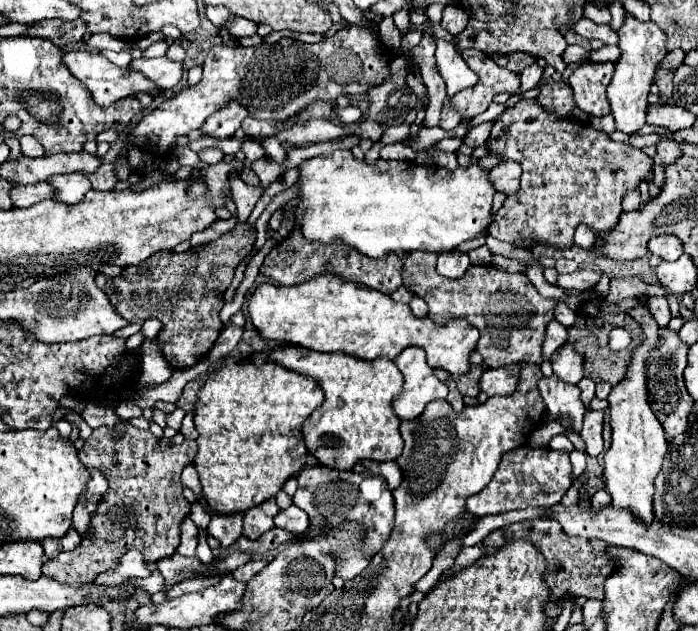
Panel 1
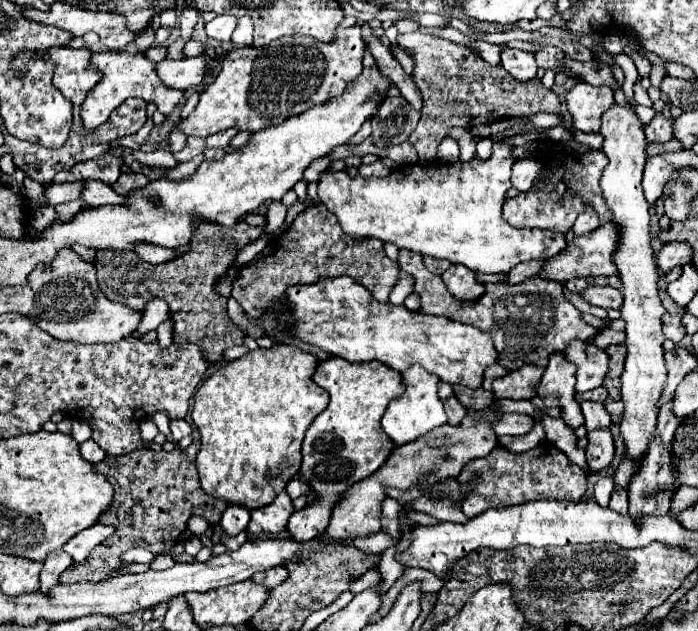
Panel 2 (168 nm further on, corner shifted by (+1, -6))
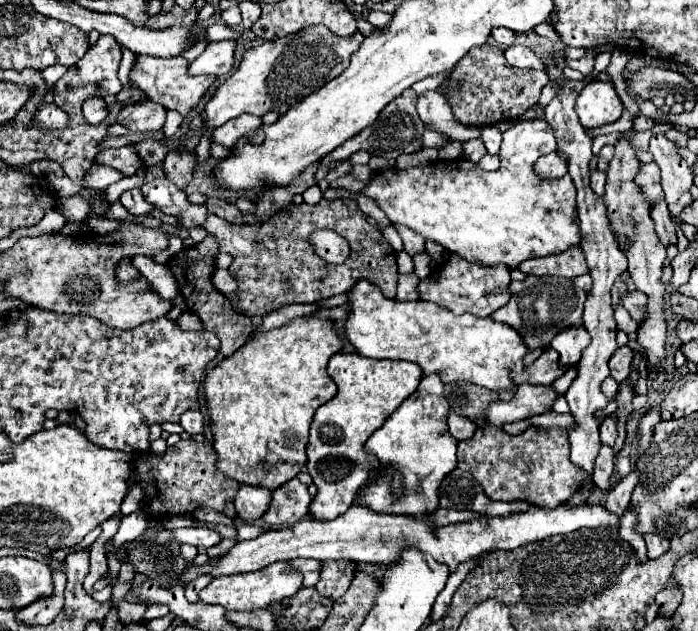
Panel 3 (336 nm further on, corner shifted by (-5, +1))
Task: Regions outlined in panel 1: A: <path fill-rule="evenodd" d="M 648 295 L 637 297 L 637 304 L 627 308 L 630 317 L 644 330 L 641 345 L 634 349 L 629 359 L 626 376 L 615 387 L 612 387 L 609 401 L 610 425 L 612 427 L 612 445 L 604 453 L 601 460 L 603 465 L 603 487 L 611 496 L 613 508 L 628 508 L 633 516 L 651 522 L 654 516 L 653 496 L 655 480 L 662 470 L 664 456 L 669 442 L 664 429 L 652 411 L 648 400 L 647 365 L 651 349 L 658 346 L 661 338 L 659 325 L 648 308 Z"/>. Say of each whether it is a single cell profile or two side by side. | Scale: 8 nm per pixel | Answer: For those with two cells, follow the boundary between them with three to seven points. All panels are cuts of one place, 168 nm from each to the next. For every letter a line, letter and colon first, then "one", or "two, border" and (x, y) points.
A: one

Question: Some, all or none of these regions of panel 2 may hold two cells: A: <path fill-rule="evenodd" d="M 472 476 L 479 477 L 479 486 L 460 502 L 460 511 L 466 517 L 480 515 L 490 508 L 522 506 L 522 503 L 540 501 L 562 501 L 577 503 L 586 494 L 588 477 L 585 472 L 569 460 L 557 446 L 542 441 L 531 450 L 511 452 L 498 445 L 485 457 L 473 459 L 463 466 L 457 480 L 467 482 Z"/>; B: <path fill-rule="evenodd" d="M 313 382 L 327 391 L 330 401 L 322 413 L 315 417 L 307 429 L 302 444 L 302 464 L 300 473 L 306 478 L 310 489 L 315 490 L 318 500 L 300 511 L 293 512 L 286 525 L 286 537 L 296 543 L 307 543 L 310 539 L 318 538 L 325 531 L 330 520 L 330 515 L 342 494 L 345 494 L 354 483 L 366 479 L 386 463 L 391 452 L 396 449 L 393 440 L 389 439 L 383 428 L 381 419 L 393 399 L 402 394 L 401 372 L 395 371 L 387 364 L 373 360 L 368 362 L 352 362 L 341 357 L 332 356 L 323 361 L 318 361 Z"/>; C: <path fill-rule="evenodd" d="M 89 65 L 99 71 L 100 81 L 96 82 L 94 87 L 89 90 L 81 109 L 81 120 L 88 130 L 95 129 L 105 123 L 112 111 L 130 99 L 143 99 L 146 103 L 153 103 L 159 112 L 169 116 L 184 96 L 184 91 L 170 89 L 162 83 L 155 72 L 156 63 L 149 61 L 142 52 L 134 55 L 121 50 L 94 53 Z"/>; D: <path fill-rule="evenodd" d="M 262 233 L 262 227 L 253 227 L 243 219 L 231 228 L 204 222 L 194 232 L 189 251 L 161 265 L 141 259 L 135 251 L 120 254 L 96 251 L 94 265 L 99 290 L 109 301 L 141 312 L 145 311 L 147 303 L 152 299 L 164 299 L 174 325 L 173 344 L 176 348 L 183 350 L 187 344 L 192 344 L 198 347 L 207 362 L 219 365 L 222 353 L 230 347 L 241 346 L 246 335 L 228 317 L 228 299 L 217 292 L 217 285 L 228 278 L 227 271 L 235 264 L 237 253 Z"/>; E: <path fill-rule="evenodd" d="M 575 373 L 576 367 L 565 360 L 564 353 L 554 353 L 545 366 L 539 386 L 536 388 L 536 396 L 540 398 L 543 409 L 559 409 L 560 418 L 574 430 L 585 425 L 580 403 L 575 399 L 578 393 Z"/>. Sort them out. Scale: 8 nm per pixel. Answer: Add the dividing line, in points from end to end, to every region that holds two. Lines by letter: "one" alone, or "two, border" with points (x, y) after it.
A: one
B: one
C: one
D: one
E: one

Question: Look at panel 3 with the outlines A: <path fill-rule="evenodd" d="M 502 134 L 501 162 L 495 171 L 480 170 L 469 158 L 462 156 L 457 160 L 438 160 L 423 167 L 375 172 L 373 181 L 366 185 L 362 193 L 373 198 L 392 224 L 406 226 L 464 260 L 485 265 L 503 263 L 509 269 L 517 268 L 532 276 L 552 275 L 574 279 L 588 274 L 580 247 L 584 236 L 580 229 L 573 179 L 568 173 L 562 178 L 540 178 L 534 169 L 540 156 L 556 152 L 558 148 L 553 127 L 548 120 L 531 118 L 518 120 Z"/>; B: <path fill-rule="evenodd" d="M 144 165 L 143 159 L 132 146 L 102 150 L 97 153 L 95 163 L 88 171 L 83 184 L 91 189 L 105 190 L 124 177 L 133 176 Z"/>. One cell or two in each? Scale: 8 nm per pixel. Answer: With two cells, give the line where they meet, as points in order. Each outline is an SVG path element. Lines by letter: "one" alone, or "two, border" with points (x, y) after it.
A: two, border (579, 247), (574, 246), (547, 256), (530, 257), (524, 259), (516, 267)
B: two, border (95, 163), (100, 162), (110, 165), (124, 176)

